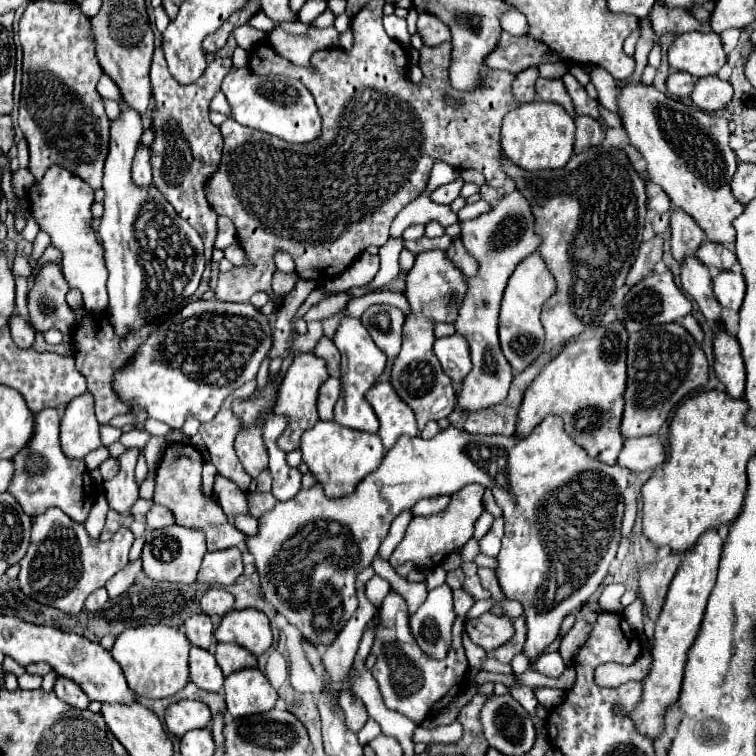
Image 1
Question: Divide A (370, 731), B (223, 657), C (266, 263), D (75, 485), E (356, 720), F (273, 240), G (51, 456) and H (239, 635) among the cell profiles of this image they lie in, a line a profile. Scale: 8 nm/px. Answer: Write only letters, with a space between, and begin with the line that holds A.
A
B
C F
D G
E
H

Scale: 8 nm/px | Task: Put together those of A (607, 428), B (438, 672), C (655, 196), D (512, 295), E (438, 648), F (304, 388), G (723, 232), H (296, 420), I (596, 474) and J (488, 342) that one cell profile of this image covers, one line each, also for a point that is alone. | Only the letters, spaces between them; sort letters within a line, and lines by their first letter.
A
B
C
D
E
F H
G
I
J

